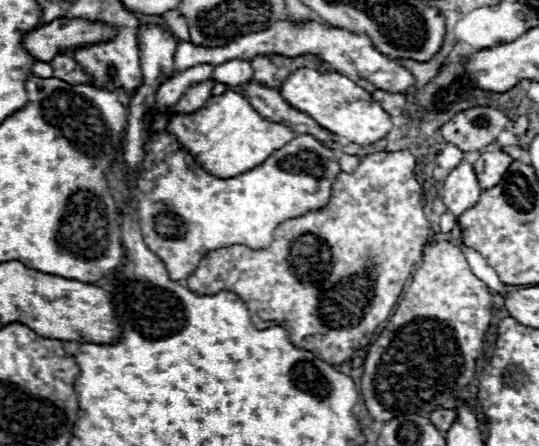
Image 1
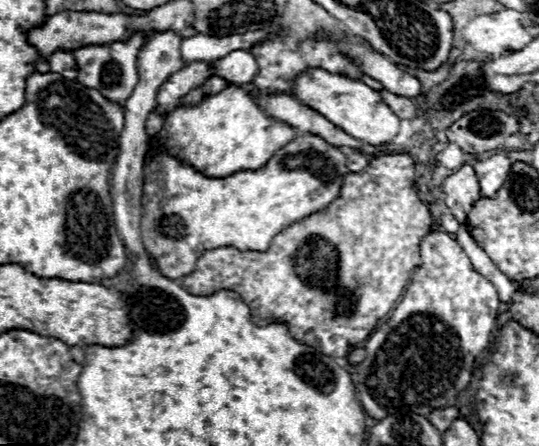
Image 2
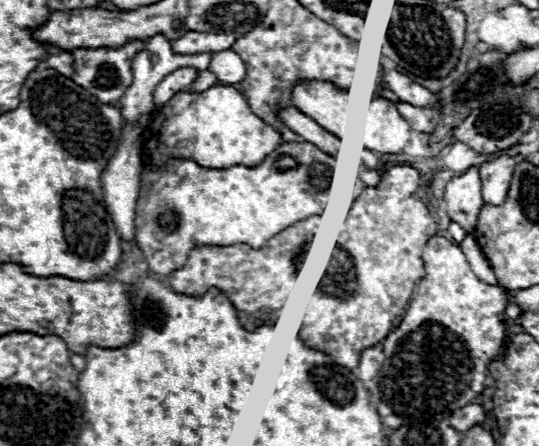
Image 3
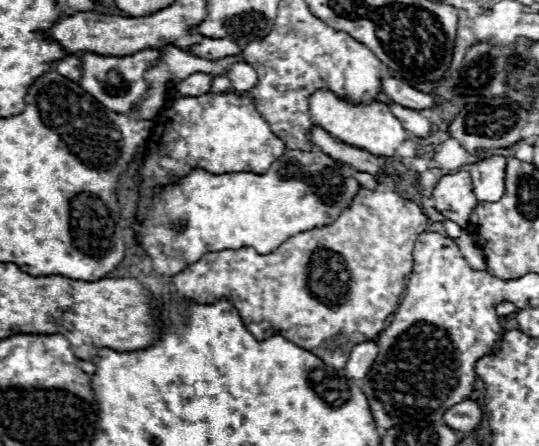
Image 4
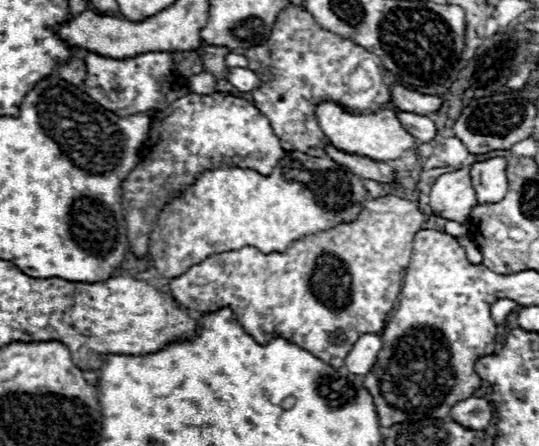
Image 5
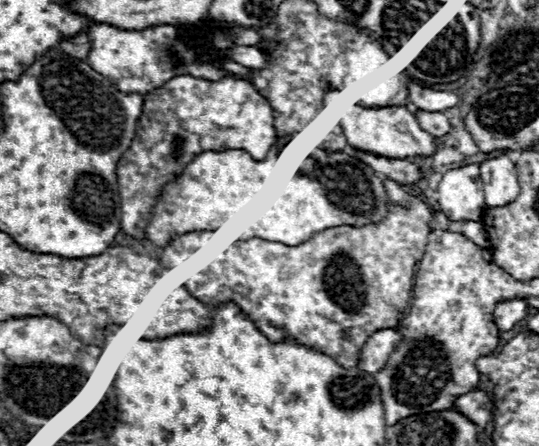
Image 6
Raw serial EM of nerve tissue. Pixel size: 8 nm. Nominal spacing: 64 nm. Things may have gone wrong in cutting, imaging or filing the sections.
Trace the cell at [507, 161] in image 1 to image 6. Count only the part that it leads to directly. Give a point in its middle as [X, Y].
[500, 176]

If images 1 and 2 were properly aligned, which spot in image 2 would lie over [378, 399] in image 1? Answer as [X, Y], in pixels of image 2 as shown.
[374, 391]

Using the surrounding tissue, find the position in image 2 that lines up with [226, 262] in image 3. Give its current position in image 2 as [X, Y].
[236, 270]

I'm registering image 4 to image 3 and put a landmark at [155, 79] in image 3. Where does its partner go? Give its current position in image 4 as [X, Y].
[164, 85]

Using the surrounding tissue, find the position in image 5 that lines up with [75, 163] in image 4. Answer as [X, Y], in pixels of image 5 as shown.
[73, 166]

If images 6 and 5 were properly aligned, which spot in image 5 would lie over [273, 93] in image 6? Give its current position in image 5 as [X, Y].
[273, 114]

